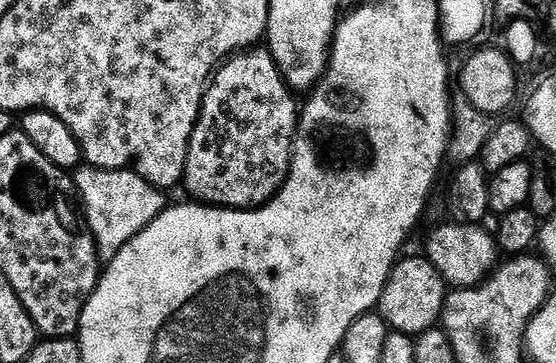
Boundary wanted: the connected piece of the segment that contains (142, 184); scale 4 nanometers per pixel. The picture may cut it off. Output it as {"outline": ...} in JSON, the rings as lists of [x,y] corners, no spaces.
{"outline":[[[93,167],[79,168],[74,174],[82,199],[82,215],[95,245],[106,255],[118,251],[135,237],[144,226],[167,208],[165,194],[133,170],[106,170]]]}

